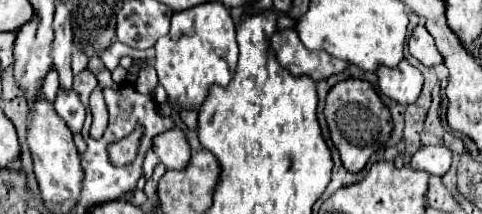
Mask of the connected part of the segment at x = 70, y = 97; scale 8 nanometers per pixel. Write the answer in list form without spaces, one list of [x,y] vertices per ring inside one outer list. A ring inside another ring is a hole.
[[[74,91],[58,93],[54,109],[56,109],[58,117],[64,119],[66,127],[72,133],[80,133],[82,131],[82,125],[84,125],[84,105],[78,101],[78,95]]]

